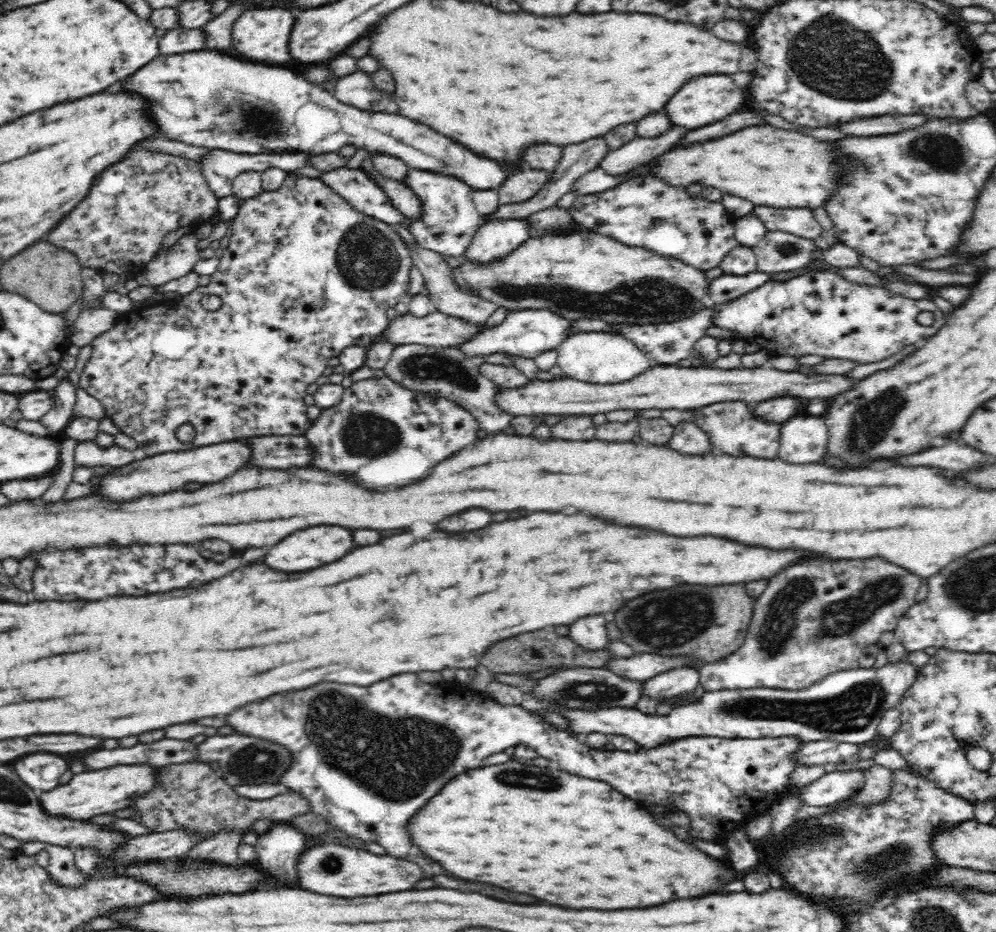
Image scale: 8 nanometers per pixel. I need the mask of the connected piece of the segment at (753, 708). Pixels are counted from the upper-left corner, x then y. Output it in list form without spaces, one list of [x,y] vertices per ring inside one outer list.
[[[897,662],[897,663],[887,663],[885,666],[881,668],[874,669],[873,667],[870,668],[862,668],[858,667],[857,669],[852,670],[845,670],[845,671],[838,671],[832,673],[831,675],[825,676],[820,682],[813,684],[805,689],[800,690],[780,690],[776,688],[728,688],[726,690],[718,690],[712,692],[701,692],[700,700],[695,703],[690,703],[687,705],[680,705],[672,709],[667,716],[649,716],[648,714],[643,714],[639,712],[635,708],[628,709],[628,708],[602,708],[602,710],[592,710],[589,712],[588,710],[569,710],[568,708],[559,708],[559,709],[551,709],[551,710],[559,710],[566,719],[570,719],[571,726],[573,726],[573,730],[575,730],[576,734],[579,732],[586,732],[586,734],[590,733],[602,733],[605,735],[622,735],[628,736],[635,740],[639,746],[642,746],[646,749],[656,748],[662,745],[669,745],[672,741],[679,741],[680,739],[685,739],[688,737],[720,737],[720,738],[727,738],[727,739],[757,739],[760,737],[772,737],[772,738],[780,738],[780,737],[794,737],[794,739],[798,739],[799,742],[816,742],[816,740],[833,740],[836,742],[843,742],[843,743],[850,743],[850,744],[859,744],[864,745],[869,740],[874,740],[876,738],[876,734],[878,734],[878,724],[880,724],[880,720],[884,713],[892,708],[892,706],[897,706],[899,702],[903,699],[904,694],[906,694],[908,688],[912,686],[914,680],[916,680],[916,672],[918,672],[918,668],[916,668],[912,663],[906,662]]]

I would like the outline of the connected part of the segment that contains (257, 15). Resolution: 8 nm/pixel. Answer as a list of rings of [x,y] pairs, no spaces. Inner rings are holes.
[[[268,7],[258,9],[248,9],[243,12],[233,24],[232,44],[240,54],[243,54],[246,60],[254,58],[260,62],[288,62],[291,58],[289,40],[295,20],[299,11],[292,11],[286,7]]]

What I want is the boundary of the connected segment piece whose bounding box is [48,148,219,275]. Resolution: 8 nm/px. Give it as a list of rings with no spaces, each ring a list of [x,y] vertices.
[[[136,148],[126,160],[110,166],[96,178],[88,198],[48,238],[52,244],[74,252],[82,268],[130,274],[134,265],[155,258],[169,233],[186,226],[191,226],[193,232],[199,224],[210,223],[218,212],[218,200],[196,161]]]

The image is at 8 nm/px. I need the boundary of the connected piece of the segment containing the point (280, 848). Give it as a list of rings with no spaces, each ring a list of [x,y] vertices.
[[[276,822],[266,833],[258,834],[256,862],[264,874],[276,882],[294,884],[298,860],[306,848],[307,835],[287,822]]]

